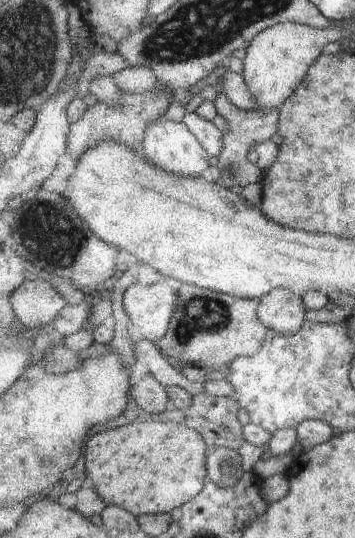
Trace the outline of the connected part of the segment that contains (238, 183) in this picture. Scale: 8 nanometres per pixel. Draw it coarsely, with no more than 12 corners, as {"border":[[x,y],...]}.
{"border":[[217,86],[217,114],[227,123],[216,181],[236,194],[261,183],[250,163],[255,144],[279,132],[280,108],[246,114]]}

